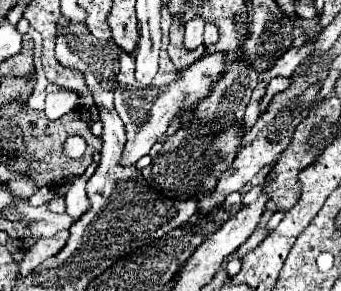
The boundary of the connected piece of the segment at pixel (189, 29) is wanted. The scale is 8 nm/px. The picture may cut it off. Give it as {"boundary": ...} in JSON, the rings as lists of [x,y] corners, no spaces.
{"boundary":[[[192,19],[192,21],[188,21],[188,23],[184,25],[184,47],[186,47],[188,51],[194,51],[194,49],[198,49],[200,45],[204,45],[202,33],[204,33],[204,23],[202,23],[202,19]]]}

